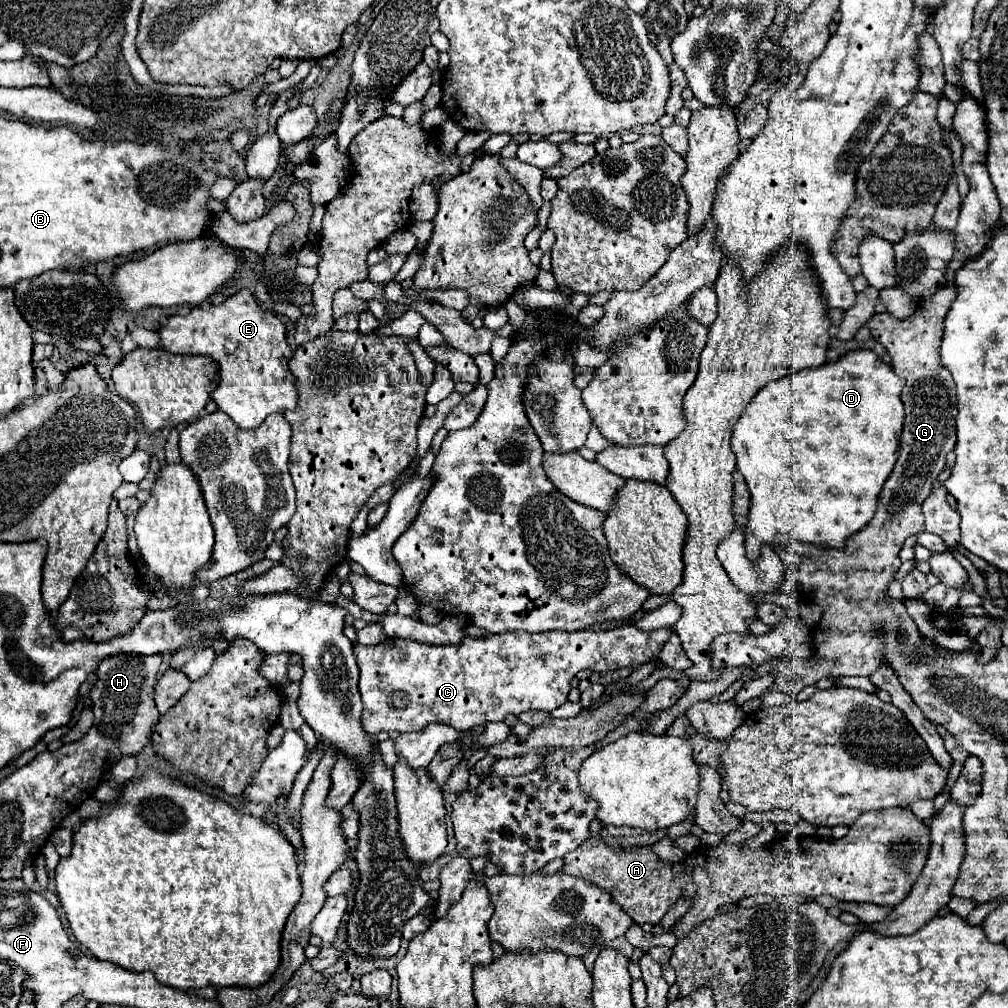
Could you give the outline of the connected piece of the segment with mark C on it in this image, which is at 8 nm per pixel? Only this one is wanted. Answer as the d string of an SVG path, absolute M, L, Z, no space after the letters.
M632 624L606 630L606 632L502 632L488 638L466 638L460 644L436 646L416 640L388 638L376 646L354 644L354 654L360 668L360 694L362 694L362 726L370 736L378 732L420 732L430 722L444 722L456 730L472 730L486 722L504 720L506 714L522 714L528 710L552 712L566 702L570 692L570 680L580 670L610 672L618 668L638 668L646 662L658 660L662 644L670 640L674 628L642 632Z

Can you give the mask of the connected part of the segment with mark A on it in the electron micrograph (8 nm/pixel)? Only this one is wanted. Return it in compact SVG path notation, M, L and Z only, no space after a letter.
M884 808L872 810L862 814L850 828L848 834L840 840L822 840L816 836L778 836L770 844L762 848L748 848L744 844L726 844L720 842L718 846L706 846L704 850L698 848L696 852L688 854L680 864L682 868L676 872L674 866L666 860L660 860L652 848L648 846L634 846L634 848L612 848L604 842L602 836L590 834L584 844L564 856L564 874L578 876L588 880L600 888L604 888L614 902L636 922L636 924L658 924L660 918L680 900L692 900L692 908L674 924L676 940L682 940L694 926L700 922L710 920L710 916L720 914L720 908L726 904L734 904L742 898L756 896L756 894L770 894L776 898L800 894L806 898L816 898L820 894L830 894L844 902L872 902L872 904L898 904L910 892L912 884L918 880L930 852L930 828L924 820L912 814L910 808Z

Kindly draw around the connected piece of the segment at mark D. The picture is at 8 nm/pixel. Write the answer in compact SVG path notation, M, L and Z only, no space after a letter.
M858 348L858 350L846 352L836 362L826 362L820 368L806 368L806 370L796 372L794 376L784 376L772 384L766 384L764 390L760 390L750 400L750 406L744 410L744 414L740 416L740 420L734 426L732 450L734 450L736 460L738 460L736 468L744 476L746 486L748 486L750 496L752 496L750 512L748 512L748 524L746 524L746 552L748 552L748 556L752 556L752 560L760 552L762 544L776 546L782 542L788 544L790 540L840 548L848 536L852 536L854 532L858 532L860 528L864 528L870 522L870 518L874 516L874 510L876 510L876 500L880 496L880 490L882 490L886 478L890 476L890 472L896 464L896 458L898 458L900 432L902 432L902 424L904 424L904 404L900 398L902 388L904 388L904 380L892 372L890 364L884 364L882 358L876 356L872 350Z

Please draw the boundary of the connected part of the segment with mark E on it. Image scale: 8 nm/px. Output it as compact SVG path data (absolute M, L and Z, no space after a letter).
M240 290L234 296L226 298L218 306L196 306L188 316L170 316L168 324L160 326L160 350L170 354L200 354L210 356L220 370L220 382L216 390L212 390L210 398L218 404L222 412L226 412L240 428L258 428L266 416L274 412L294 410L296 406L296 386L294 376L288 370L288 358L292 356L292 348L286 342L286 324L268 310L262 310L252 296L250 290Z

